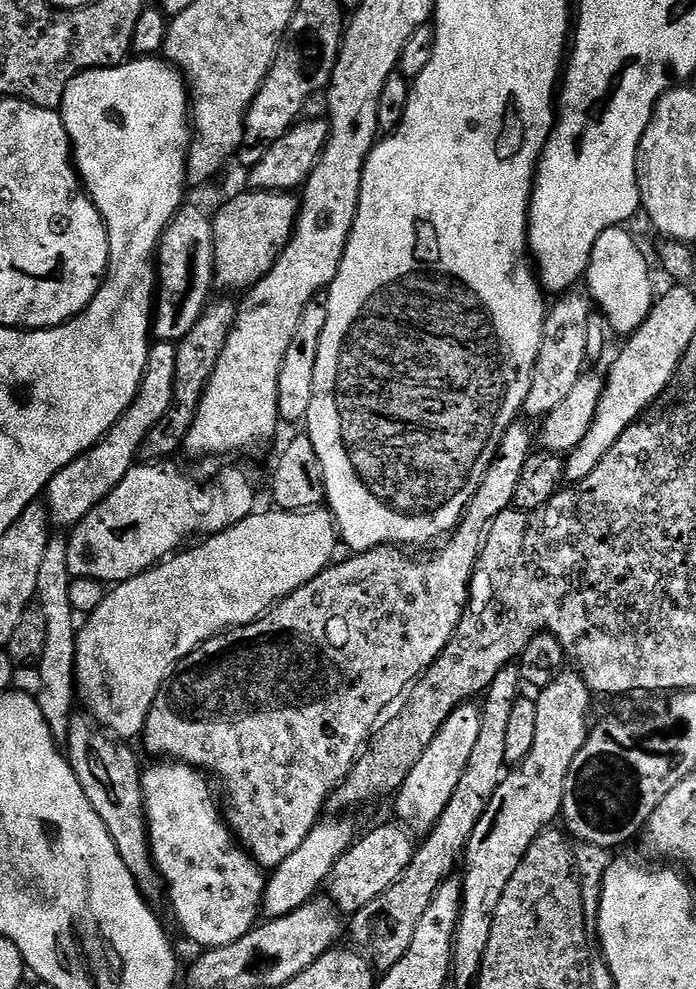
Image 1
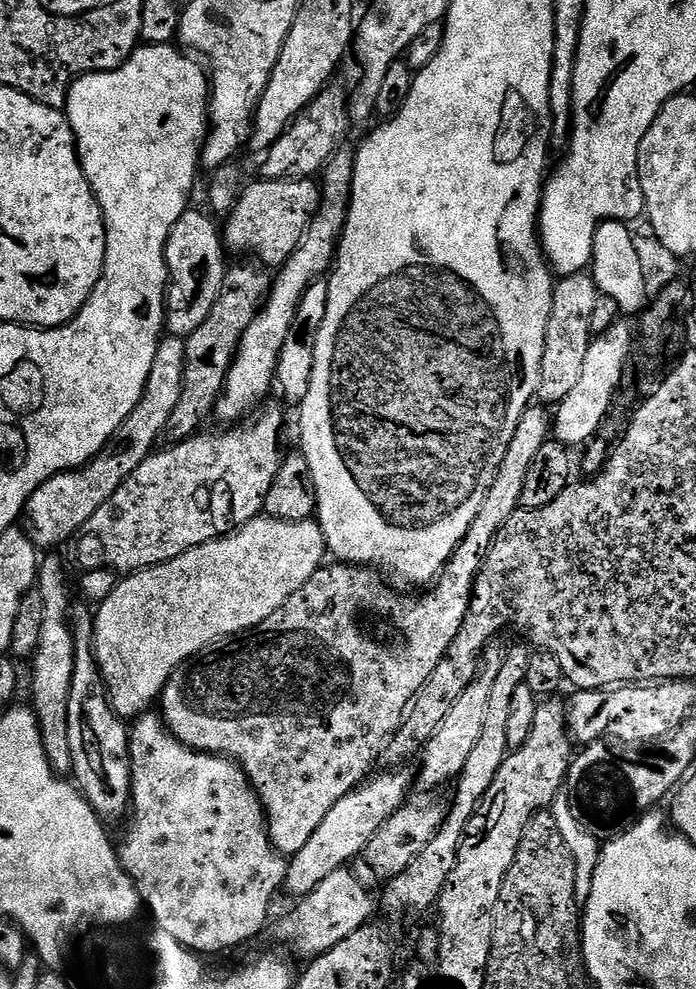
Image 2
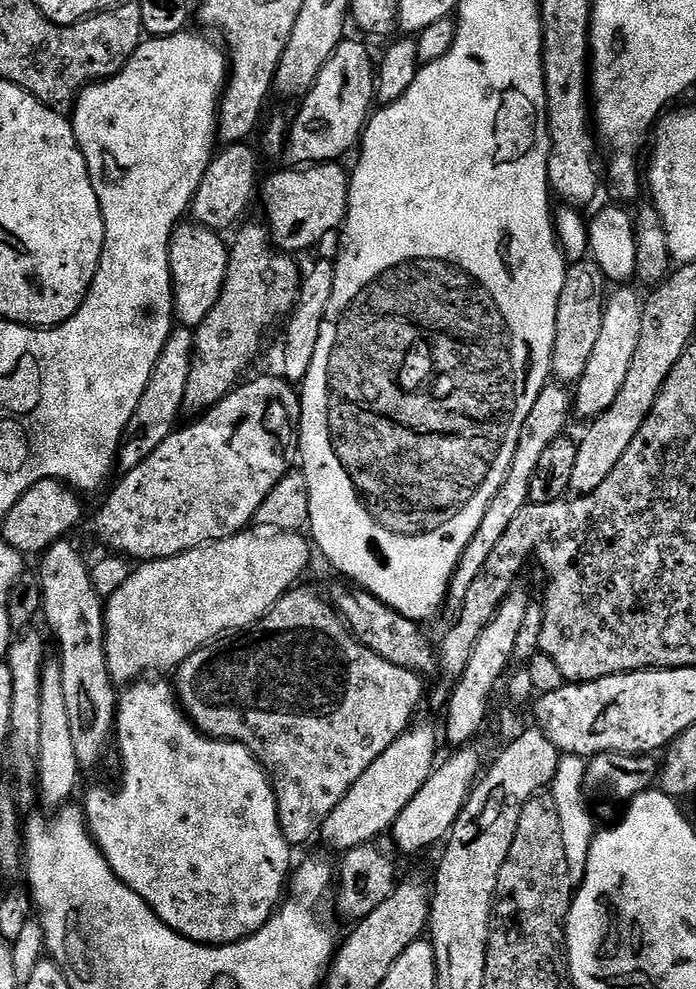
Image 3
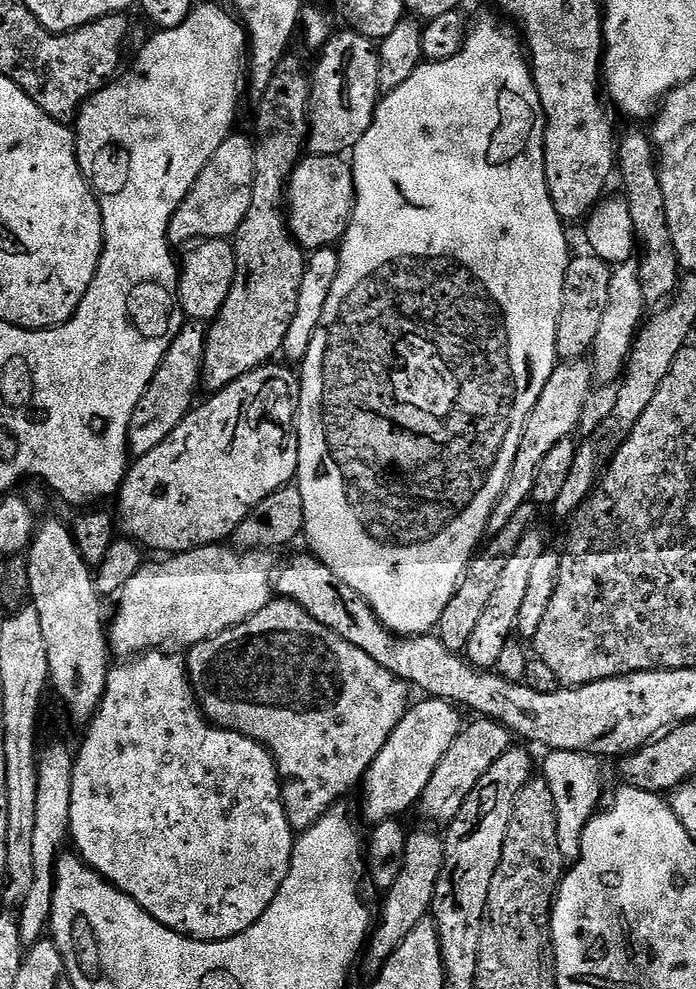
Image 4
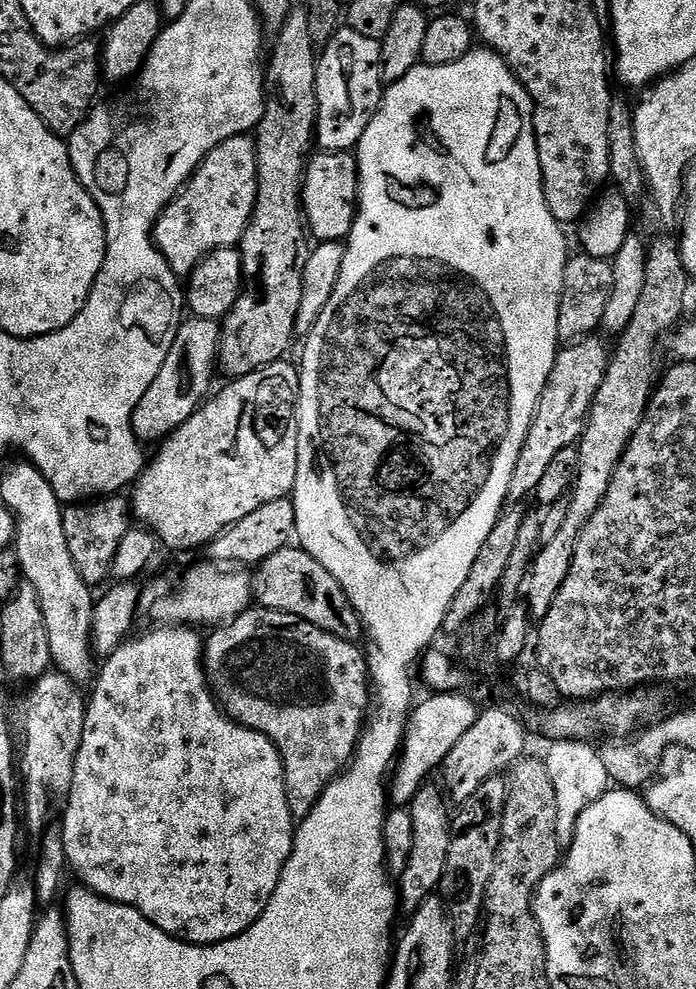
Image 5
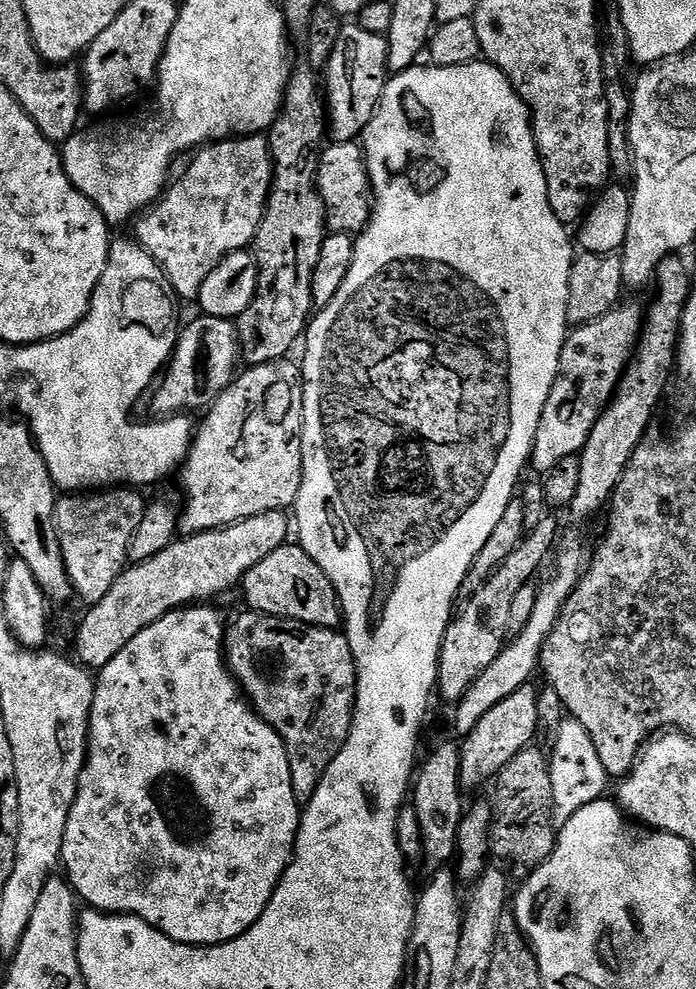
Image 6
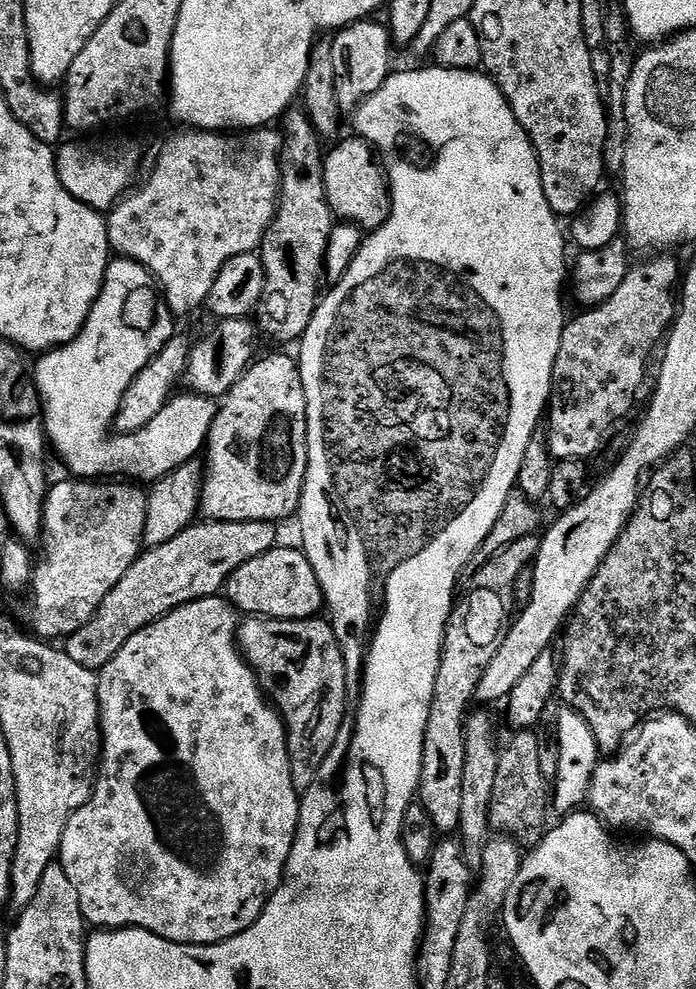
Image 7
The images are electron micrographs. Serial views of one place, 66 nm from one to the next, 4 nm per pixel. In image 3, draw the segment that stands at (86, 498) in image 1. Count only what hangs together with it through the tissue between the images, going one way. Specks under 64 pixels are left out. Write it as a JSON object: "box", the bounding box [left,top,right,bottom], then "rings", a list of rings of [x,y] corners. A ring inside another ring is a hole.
{"box":[2,327,194,558],"rings":[[[173,327],[166,346],[162,346],[158,362],[150,374],[150,382],[138,402],[138,410],[130,418],[120,439],[118,468],[121,473],[134,470],[171,432],[175,432],[182,416],[182,398],[186,398],[186,382],[190,379],[190,362],[194,350],[193,329]],[[43,480],[34,485],[18,502],[14,502],[14,510],[6,514],[2,522],[4,528],[3,543],[14,546],[26,558],[39,557],[52,544],[65,539],[80,524],[84,516],[84,504],[73,489],[59,480]]]}

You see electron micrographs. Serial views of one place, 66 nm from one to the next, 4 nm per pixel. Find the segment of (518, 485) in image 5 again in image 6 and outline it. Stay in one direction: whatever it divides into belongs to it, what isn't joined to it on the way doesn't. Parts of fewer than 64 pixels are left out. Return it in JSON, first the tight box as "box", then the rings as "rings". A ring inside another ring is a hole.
{"box":[530,303,646,473],"rings":[[[617,303],[604,316],[573,327],[569,331],[568,339],[562,346],[558,374],[546,398],[546,406],[542,410],[542,418],[538,422],[538,430],[532,443],[530,464],[531,467],[537,468],[537,473],[549,472],[554,462],[562,458],[579,456],[598,422],[601,411],[607,408],[609,400],[615,395],[616,385],[620,383],[620,378],[624,375],[625,368],[628,367],[628,361],[634,355],[634,341],[639,337],[640,329],[644,327],[646,313],[643,307],[640,309],[636,304],[624,303]]]}

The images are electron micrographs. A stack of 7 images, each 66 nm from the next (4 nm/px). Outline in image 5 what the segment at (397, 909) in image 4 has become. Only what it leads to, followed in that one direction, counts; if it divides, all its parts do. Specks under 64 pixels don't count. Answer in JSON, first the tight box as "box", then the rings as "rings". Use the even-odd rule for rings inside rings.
{"box":[398,782,452,914],"rings":[[[435,782],[423,784],[414,794],[408,808],[410,818],[414,818],[414,846],[410,850],[410,862],[398,878],[398,900],[405,913],[411,914],[431,896],[437,895],[442,878],[446,874],[446,862],[450,858],[452,841],[452,818],[450,801],[441,785]]]}

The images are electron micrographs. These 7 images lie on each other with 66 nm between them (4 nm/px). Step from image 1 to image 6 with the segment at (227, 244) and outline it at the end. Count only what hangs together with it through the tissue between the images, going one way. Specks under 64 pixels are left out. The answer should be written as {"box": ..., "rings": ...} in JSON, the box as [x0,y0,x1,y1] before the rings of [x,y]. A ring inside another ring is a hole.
{"box":[316,140,373,232],"rings":[[[350,140],[332,142],[321,151],[320,165],[316,171],[316,189],[324,203],[327,227],[332,232],[363,232],[372,216],[373,201],[370,199],[368,163],[364,161],[364,149],[359,143]]]}

